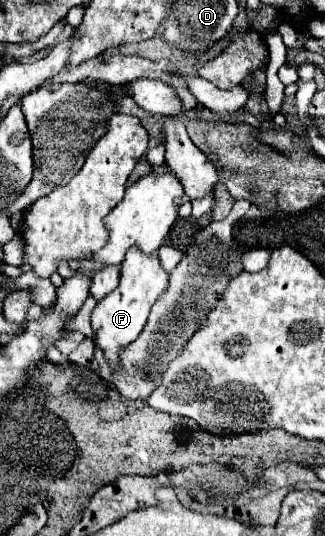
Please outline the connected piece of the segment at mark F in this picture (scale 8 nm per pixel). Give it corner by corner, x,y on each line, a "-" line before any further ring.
130,247
126,259
122,263
122,275
118,287
108,293
102,301
98,301
96,309
92,311
92,329
94,329
94,343
104,349
106,359
114,367
118,363
118,353
128,343
132,343
140,331
144,329
152,305
160,299
160,295
168,289
168,273
164,271
158,255
144,255
138,247

